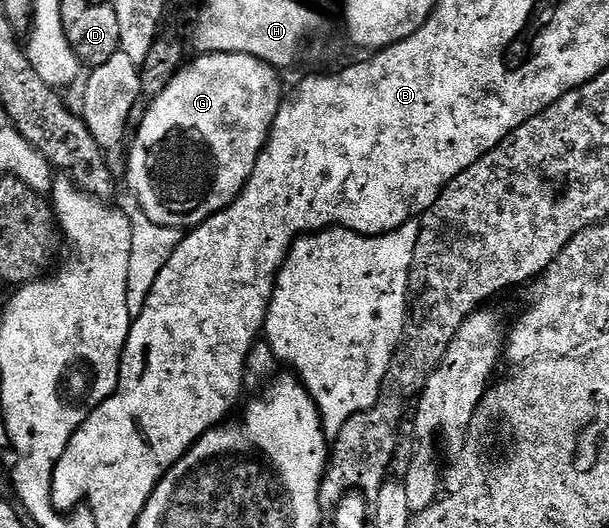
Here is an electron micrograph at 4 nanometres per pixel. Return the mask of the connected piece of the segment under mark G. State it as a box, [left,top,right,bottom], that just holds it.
[126,53,284,229]

